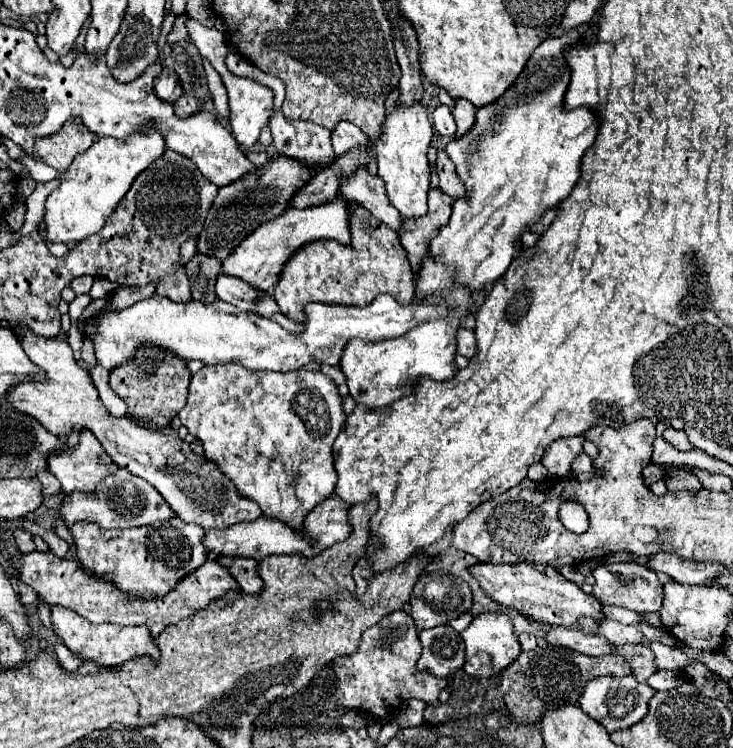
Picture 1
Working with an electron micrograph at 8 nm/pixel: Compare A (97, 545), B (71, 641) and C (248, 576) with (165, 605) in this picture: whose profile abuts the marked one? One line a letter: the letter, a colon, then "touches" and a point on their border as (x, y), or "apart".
A: touches (135, 594)
B: touches (97, 623)
C: touches (230, 573)

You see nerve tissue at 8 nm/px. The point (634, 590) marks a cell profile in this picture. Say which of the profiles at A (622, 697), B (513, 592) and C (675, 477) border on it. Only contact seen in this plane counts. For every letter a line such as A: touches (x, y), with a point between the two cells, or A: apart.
A: apart
B: touches (597, 598)
C: apart

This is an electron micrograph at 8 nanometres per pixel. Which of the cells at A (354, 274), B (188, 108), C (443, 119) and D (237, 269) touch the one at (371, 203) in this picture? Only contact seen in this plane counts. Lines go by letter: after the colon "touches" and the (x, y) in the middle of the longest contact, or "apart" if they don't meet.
A: touches (374, 215)
B: apart
C: apart
D: touches (344, 198)

